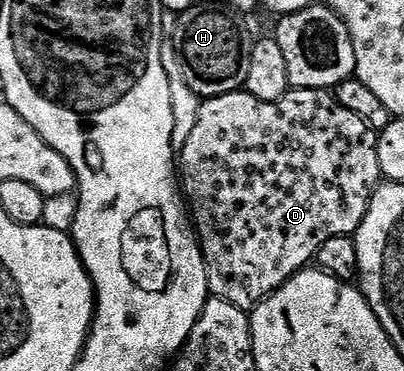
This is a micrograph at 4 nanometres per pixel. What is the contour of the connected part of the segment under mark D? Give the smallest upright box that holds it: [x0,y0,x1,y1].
[177,88,381,313]

